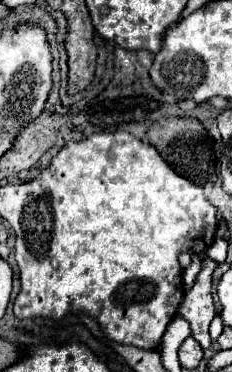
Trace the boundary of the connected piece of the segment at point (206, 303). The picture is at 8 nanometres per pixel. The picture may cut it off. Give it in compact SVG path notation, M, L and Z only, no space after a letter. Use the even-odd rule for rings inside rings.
M206 256L204 268L198 274L194 286L190 290L184 290L184 298L178 306L178 314L190 324L190 336L200 342L200 346L206 350L212 344L212 338L208 334L208 326L212 318L216 316L216 308L210 296L210 284L212 284L212 272L216 264L212 258Z

